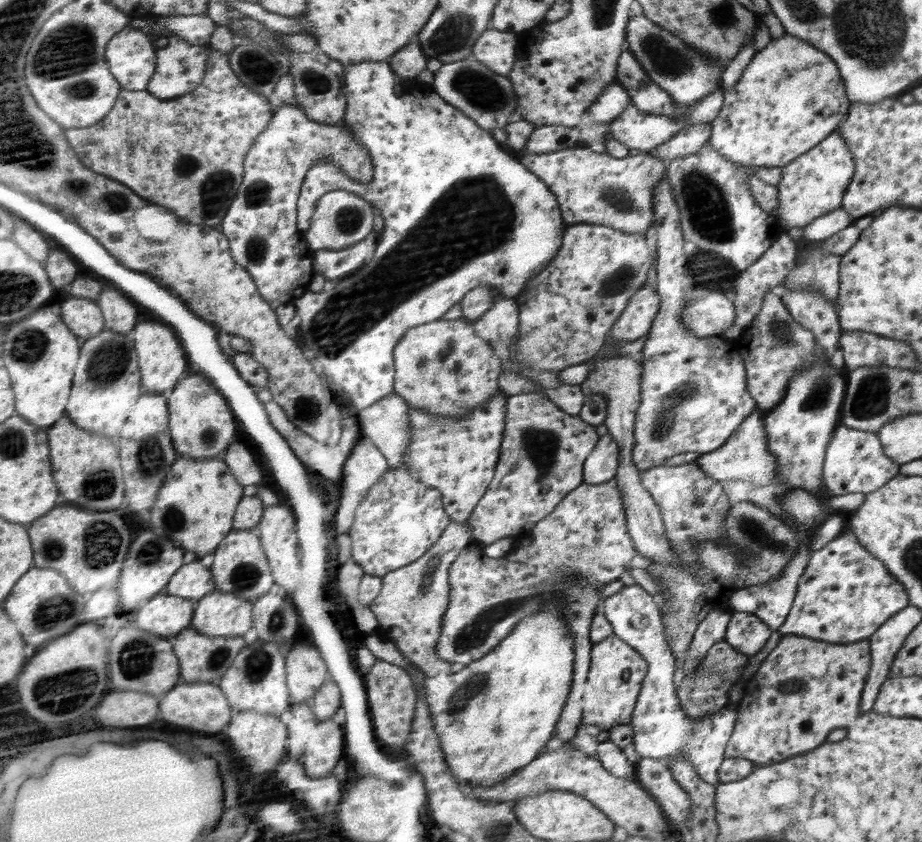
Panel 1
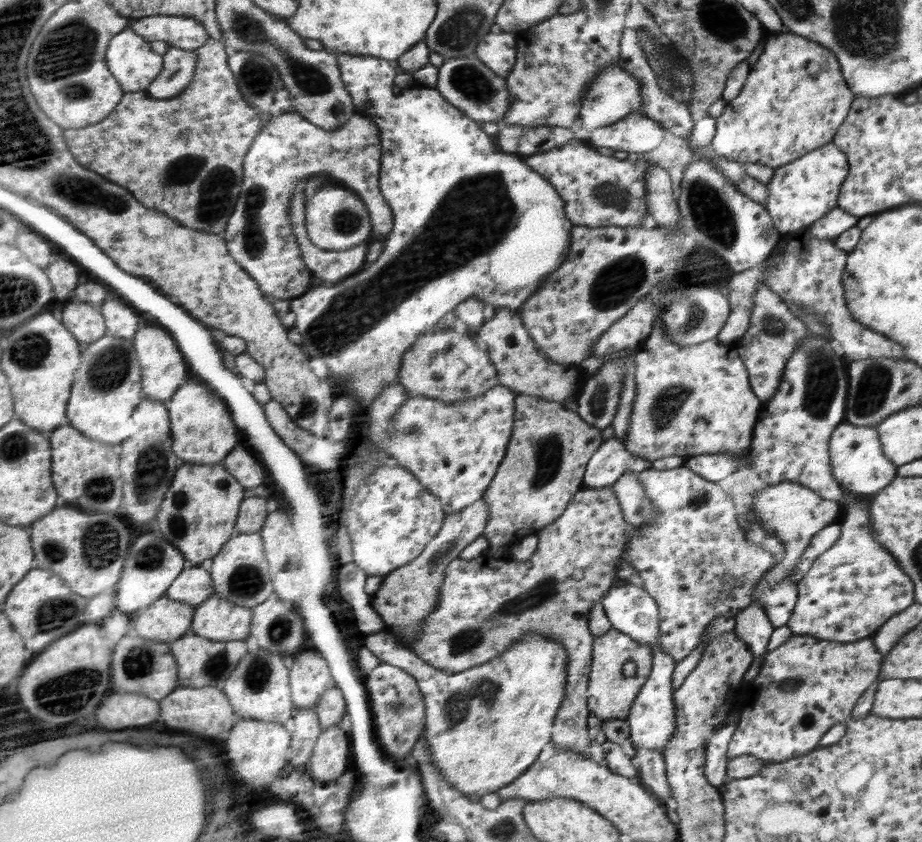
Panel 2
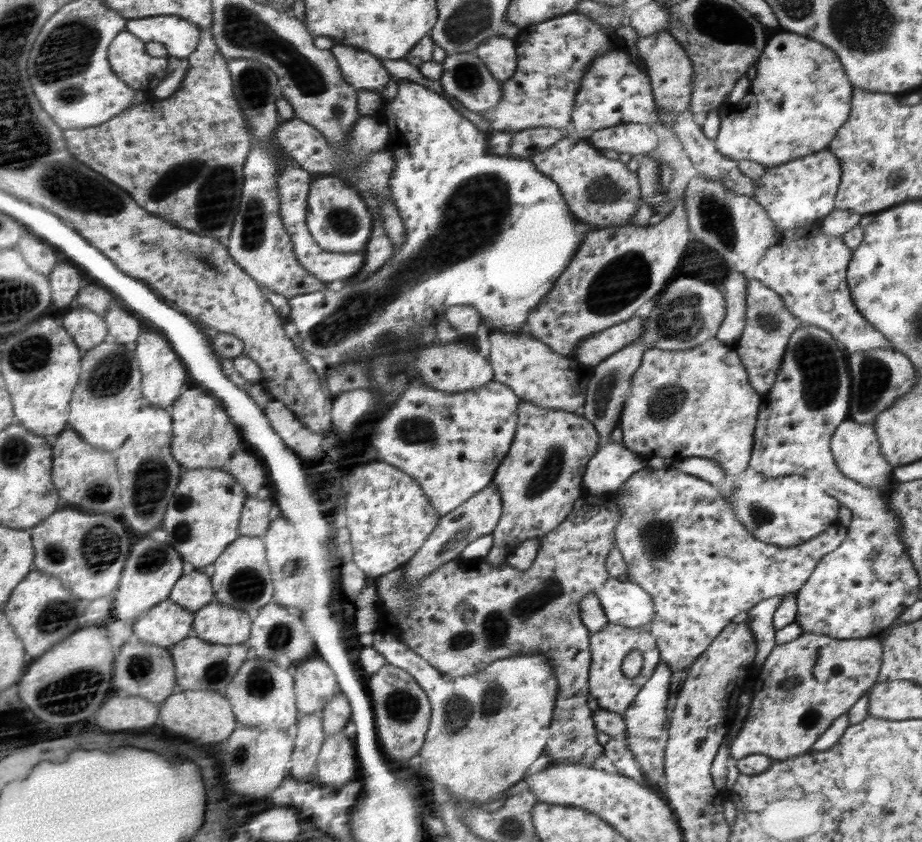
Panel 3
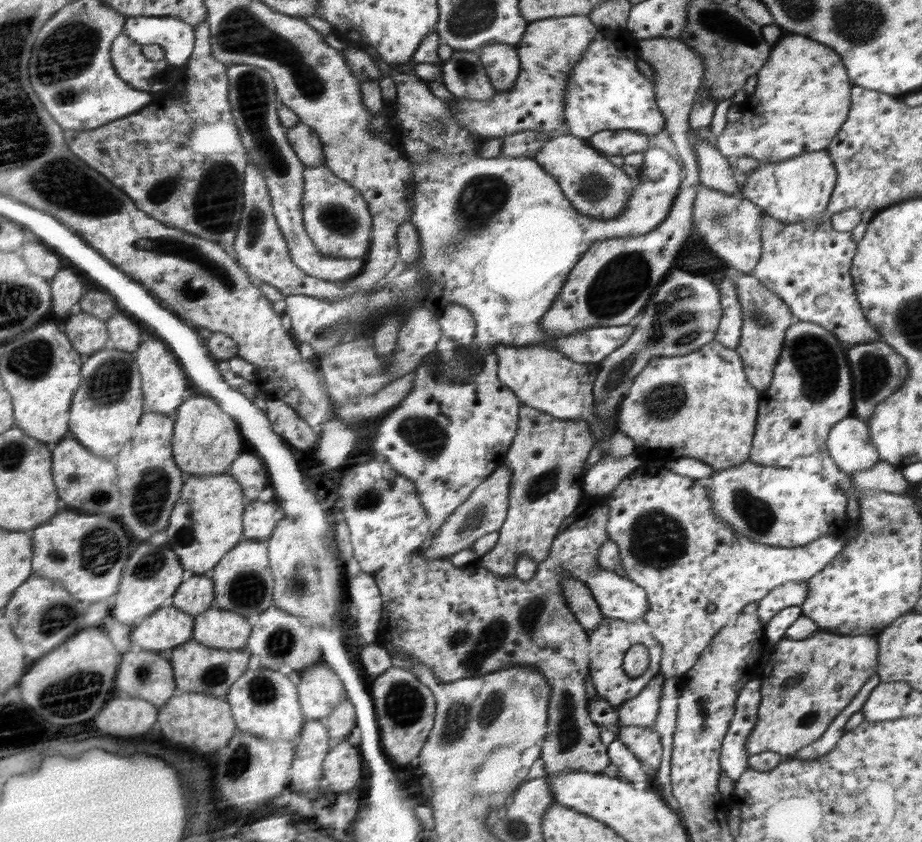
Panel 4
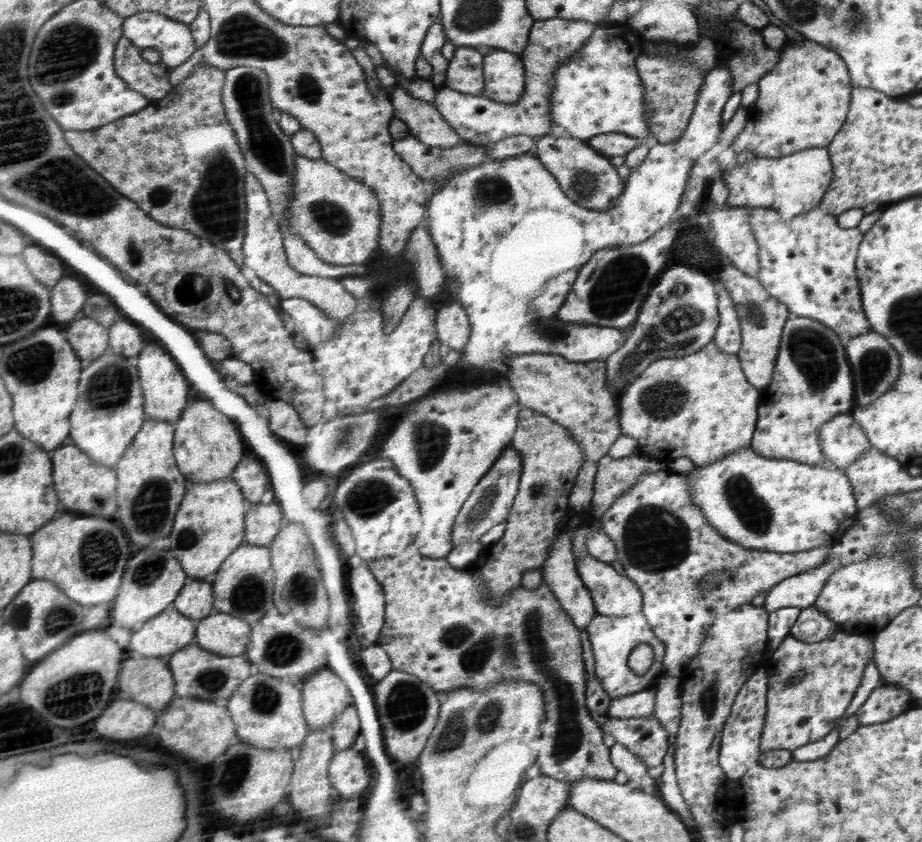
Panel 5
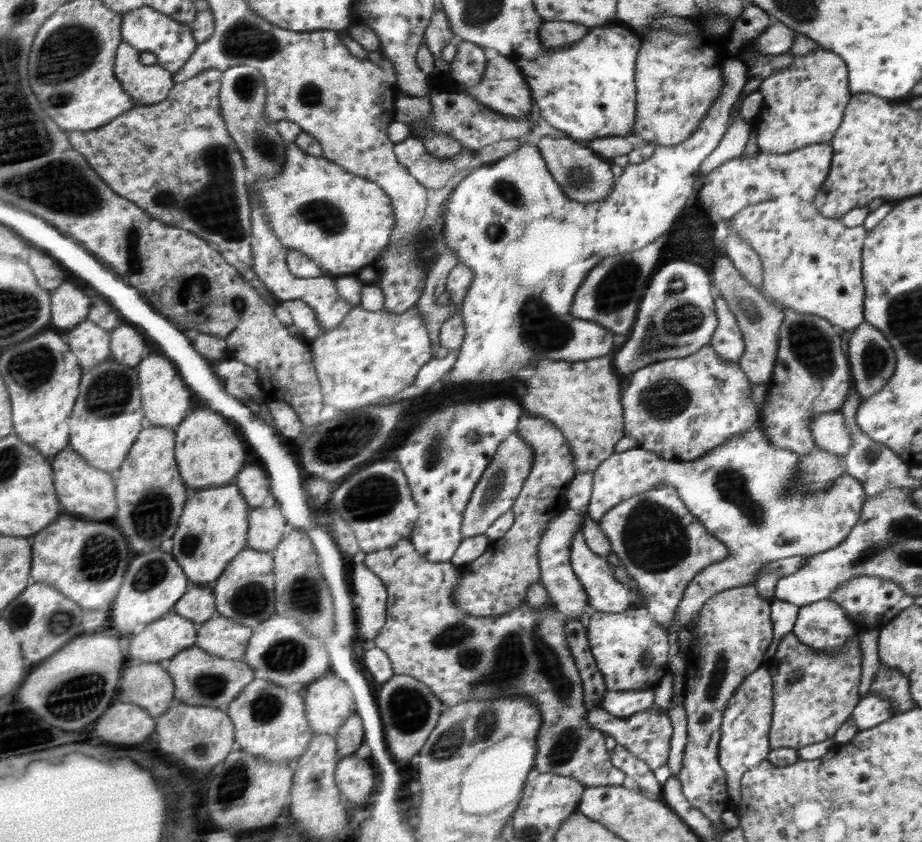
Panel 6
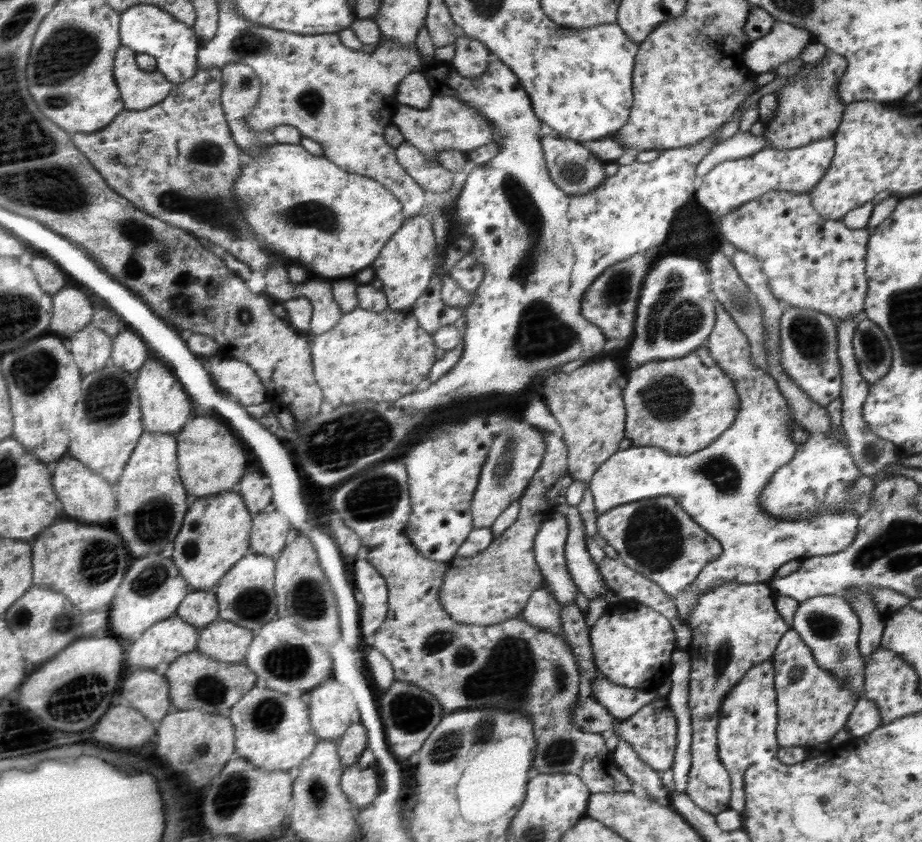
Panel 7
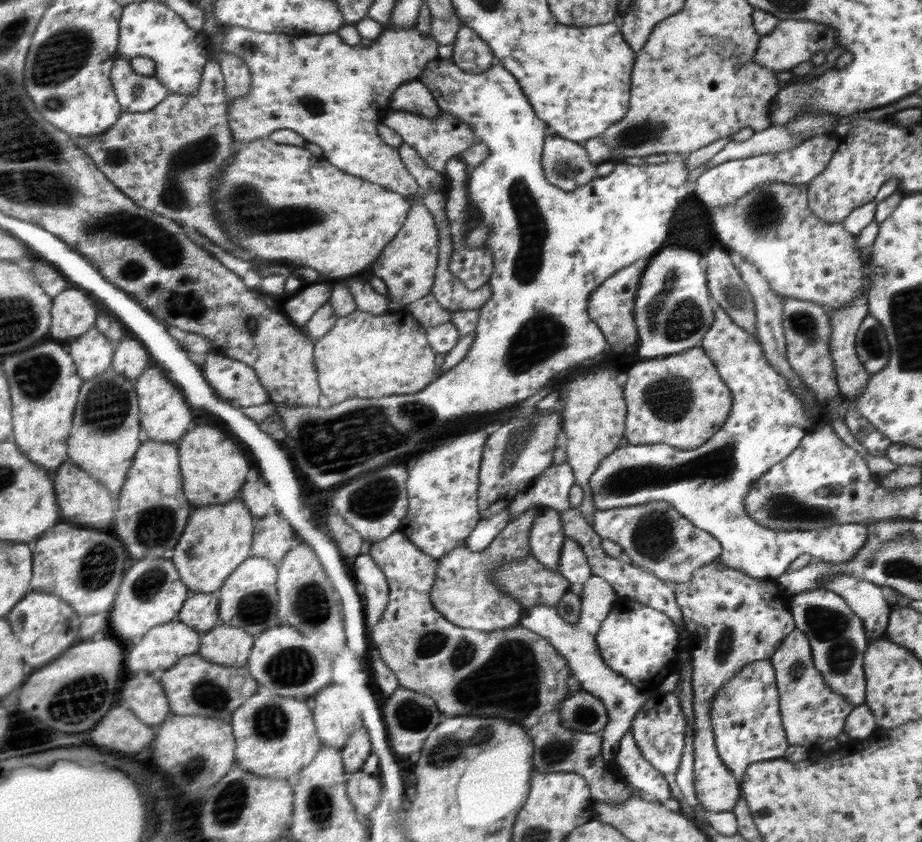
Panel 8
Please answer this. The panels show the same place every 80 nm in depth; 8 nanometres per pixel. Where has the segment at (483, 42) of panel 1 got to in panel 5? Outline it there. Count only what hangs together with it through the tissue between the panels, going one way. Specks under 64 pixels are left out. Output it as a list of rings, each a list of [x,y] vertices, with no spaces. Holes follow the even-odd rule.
[[[502,49],[485,50],[485,56],[487,57],[487,63],[483,68],[485,78],[483,96],[501,103],[517,103],[517,100],[521,99],[524,90],[526,90],[526,76],[522,58]]]

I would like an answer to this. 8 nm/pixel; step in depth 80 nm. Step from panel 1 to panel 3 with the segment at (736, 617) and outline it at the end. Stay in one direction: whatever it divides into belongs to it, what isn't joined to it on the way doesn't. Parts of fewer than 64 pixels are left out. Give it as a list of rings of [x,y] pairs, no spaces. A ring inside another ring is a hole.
[[[782,594],[761,600],[760,603],[757,603],[756,606],[748,611],[745,624],[749,624],[753,635],[758,637],[758,640],[762,640],[762,648],[757,652],[758,666],[765,664],[770,651],[776,646],[775,628],[772,624],[772,618],[786,596],[787,594]]]

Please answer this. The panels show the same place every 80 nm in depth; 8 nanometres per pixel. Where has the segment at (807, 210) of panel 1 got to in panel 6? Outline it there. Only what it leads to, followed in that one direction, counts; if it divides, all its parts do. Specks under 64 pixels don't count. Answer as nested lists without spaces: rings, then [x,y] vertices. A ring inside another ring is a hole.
[[[829,142],[812,144],[801,150],[786,154],[758,151],[754,157],[736,157],[727,160],[710,171],[699,190],[699,204],[709,211],[718,209],[718,218],[728,220],[750,205],[788,197],[794,208],[800,202],[813,202],[829,176],[833,162],[833,150]]]

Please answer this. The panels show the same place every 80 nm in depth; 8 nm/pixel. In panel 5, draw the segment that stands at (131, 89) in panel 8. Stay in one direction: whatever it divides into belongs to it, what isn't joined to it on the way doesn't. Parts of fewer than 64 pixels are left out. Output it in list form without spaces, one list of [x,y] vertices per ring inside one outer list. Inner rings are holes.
[[[120,38],[114,51],[115,72],[131,89],[153,102],[170,92],[171,68],[162,61],[150,63],[142,57],[141,50],[128,38]]]

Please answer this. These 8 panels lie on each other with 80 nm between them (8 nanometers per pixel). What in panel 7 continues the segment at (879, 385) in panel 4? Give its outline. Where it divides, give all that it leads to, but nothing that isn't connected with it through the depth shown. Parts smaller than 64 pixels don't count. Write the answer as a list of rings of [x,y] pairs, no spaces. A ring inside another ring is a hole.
[[[862,317],[853,336],[853,351],[869,386],[886,376],[893,364],[893,349],[876,321]]]

